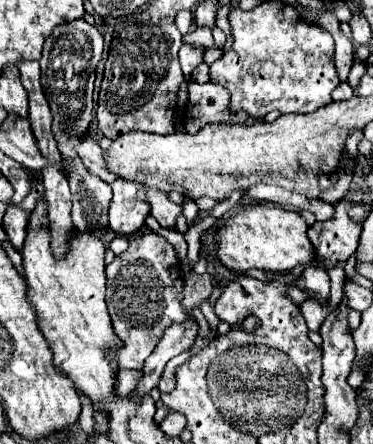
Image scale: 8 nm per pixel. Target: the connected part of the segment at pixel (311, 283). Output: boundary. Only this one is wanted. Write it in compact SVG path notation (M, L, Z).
M306 268L302 278L298 280L298 286L302 286L308 292L330 292L330 278L328 272L322 268Z

